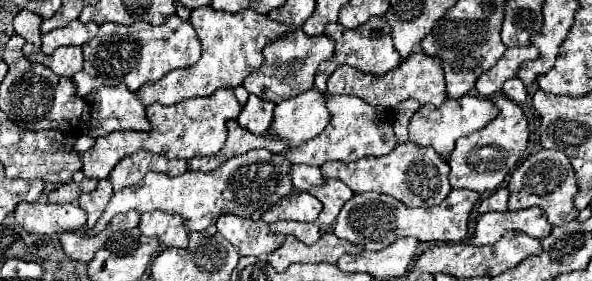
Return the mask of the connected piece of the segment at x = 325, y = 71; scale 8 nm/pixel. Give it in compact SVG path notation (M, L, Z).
M372 17L370 21L366 21L366 25L360 25L358 29L344 29L340 23L328 23L324 33L330 35L332 41L336 43L336 53L334 53L332 59L324 61L318 67L314 87L320 93L326 91L328 77L340 65L350 65L350 67L354 67L354 69L358 69L362 73L370 73L370 75L384 75L384 73L392 71L394 67L398 67L400 61L402 61L402 57L398 57L398 51L394 49L394 41L390 37L390 25L386 25L384 17Z

